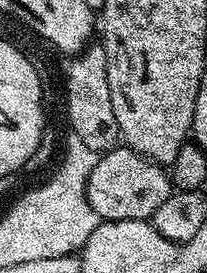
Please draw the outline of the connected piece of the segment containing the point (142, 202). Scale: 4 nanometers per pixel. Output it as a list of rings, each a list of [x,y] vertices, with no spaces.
[[[117,146],[103,153],[97,159],[94,170],[90,170],[90,178],[86,186],[86,194],[92,209],[100,215],[101,221],[105,220],[147,220],[151,221],[154,210],[166,202],[166,198],[174,191],[172,177],[161,165],[153,160],[146,159],[134,149],[127,146]]]

